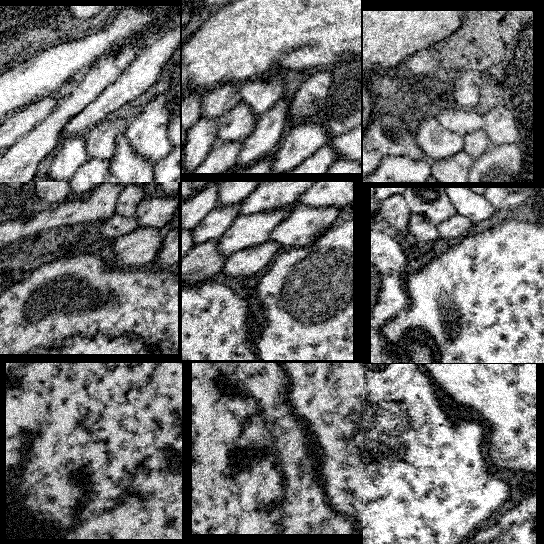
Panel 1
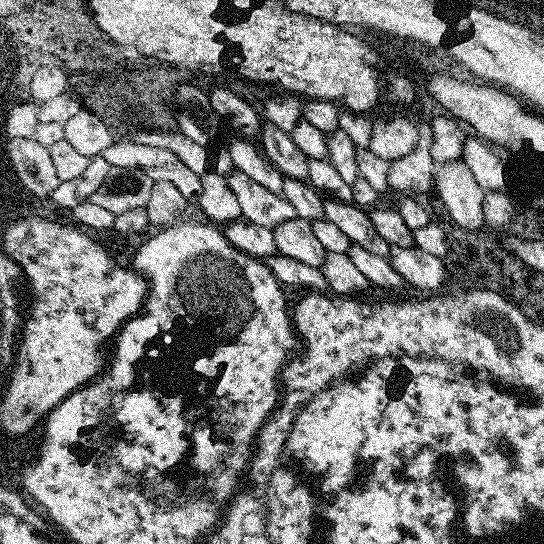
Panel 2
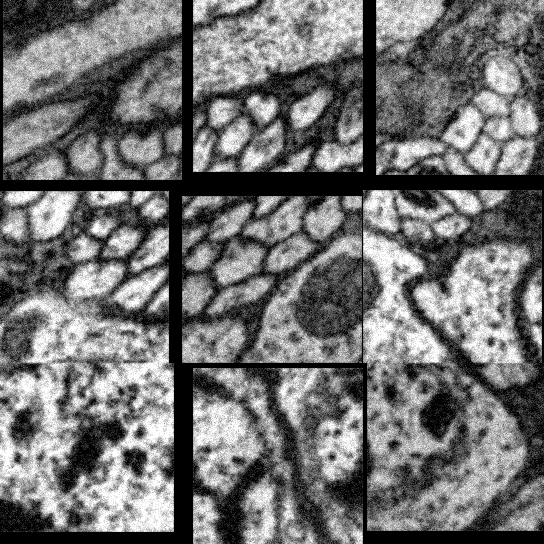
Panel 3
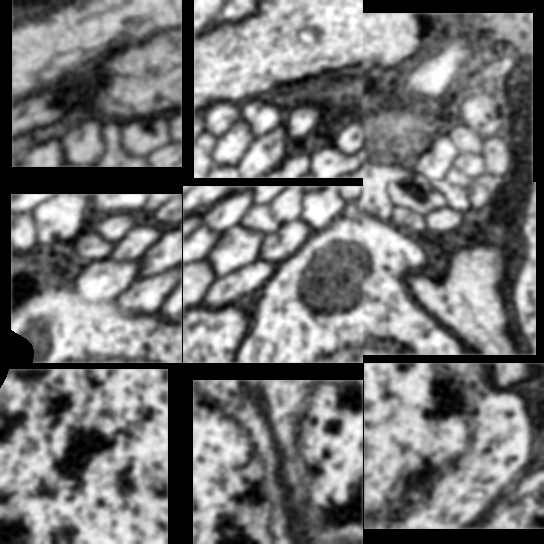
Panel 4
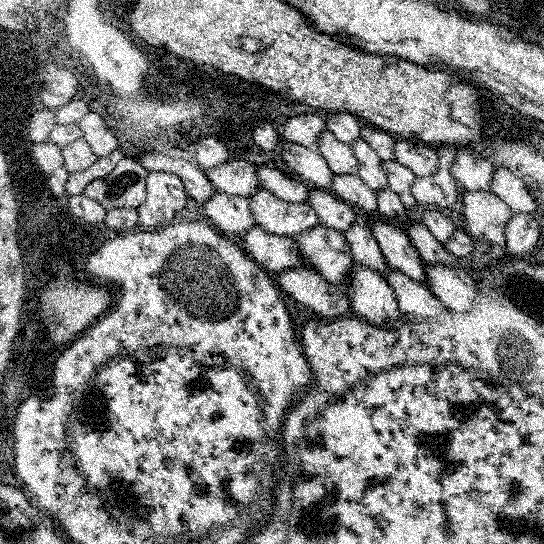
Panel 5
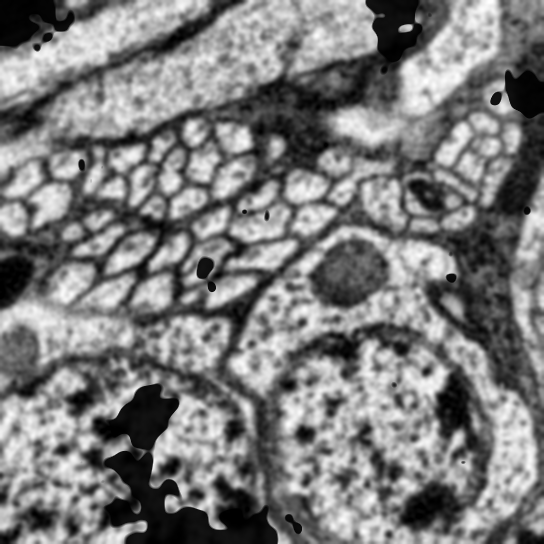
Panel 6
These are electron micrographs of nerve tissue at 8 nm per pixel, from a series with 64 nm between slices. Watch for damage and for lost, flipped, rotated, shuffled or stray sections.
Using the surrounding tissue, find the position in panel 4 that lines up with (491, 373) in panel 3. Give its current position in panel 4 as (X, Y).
(492, 377)

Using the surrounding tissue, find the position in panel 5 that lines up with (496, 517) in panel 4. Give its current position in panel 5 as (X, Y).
(53, 535)

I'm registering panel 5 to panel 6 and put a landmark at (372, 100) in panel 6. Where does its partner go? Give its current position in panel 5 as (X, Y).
(179, 95)

